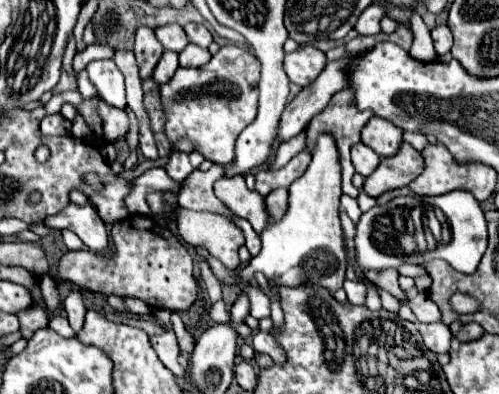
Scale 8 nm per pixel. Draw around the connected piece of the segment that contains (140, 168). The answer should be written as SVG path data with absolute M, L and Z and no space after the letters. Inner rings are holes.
M169 156L165 158L159 158L157 160L145 160L140 163L137 167L133 169L126 169L122 173L118 174L119 177L124 178L126 180L131 181L131 179L138 177L146 171L146 169L150 169L152 167L164 167L169 160Z

